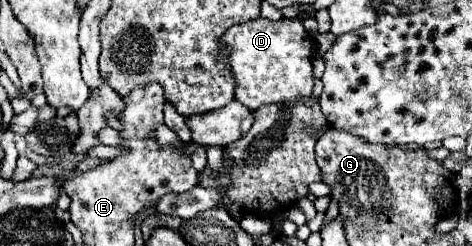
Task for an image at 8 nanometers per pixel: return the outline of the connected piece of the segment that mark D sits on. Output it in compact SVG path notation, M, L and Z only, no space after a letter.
M254 19L248 23L238 23L220 37L220 43L224 47L230 73L236 81L234 99L250 111L256 111L268 103L304 101L312 93L314 37L304 31L302 21Z

